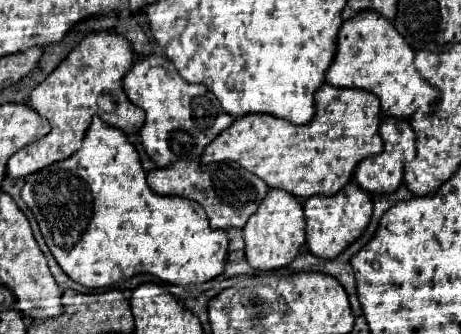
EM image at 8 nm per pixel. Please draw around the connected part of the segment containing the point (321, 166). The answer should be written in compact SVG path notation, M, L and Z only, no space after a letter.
M323 84L315 92L315 116L309 124L297 126L293 122L281 120L271 114L245 114L243 118L235 118L235 122L203 150L201 164L209 162L221 162L221 160L233 160L245 170L257 174L267 182L271 188L287 190L293 196L309 198L313 194L331 196L339 192L347 182L351 182L353 168L359 160L379 154L383 150L383 140L379 138L379 122L381 122L381 110L379 110L379 98L367 90L355 90L355 88L343 88L337 90L331 84Z

